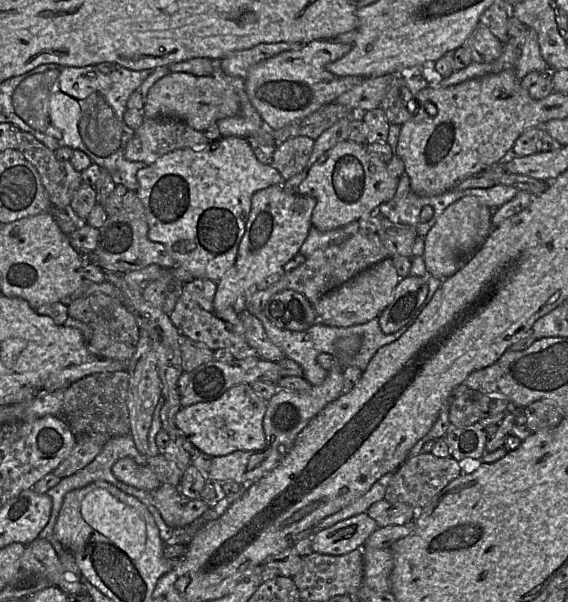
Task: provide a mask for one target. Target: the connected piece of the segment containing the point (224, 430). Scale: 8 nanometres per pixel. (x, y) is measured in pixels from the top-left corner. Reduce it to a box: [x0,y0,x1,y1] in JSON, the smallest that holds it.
[174,384,267,457]

